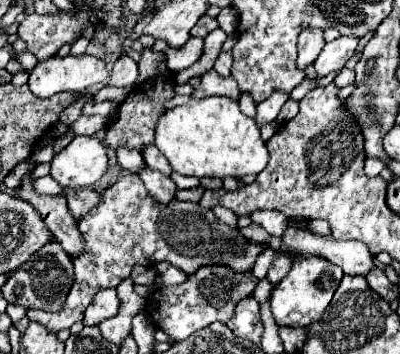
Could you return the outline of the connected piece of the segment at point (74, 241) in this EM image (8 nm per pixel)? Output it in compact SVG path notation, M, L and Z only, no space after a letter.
M29 176L23 178L19 196L37 208L37 212L43 216L49 232L53 234L53 238L63 246L63 250L71 258L81 254L85 242L81 242L81 232L79 232L77 220L67 210L65 196L37 196L33 192L33 182Z

